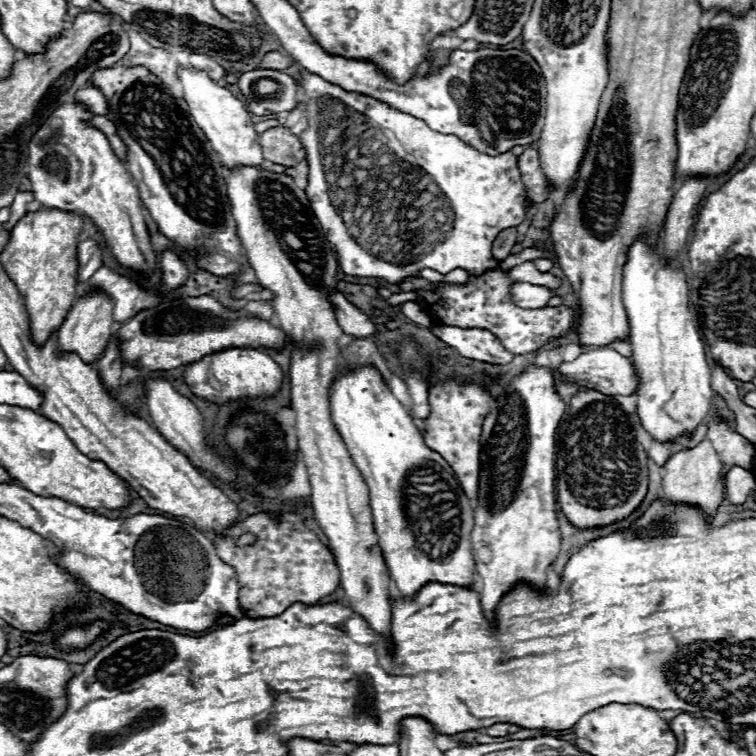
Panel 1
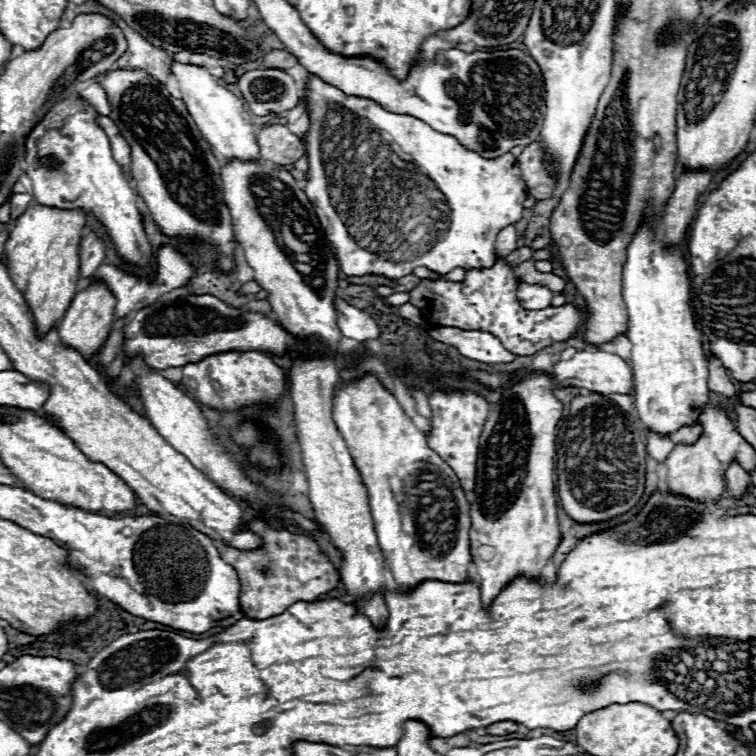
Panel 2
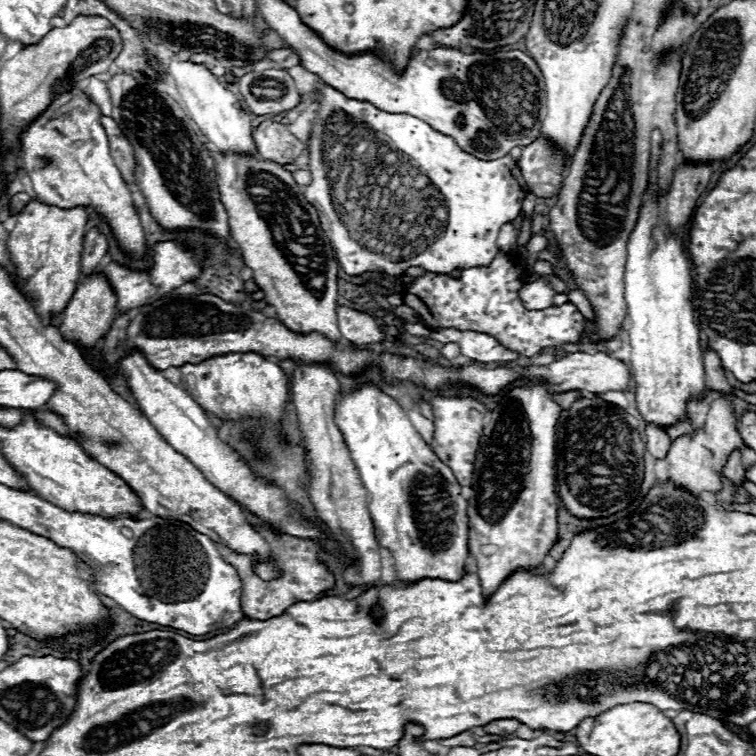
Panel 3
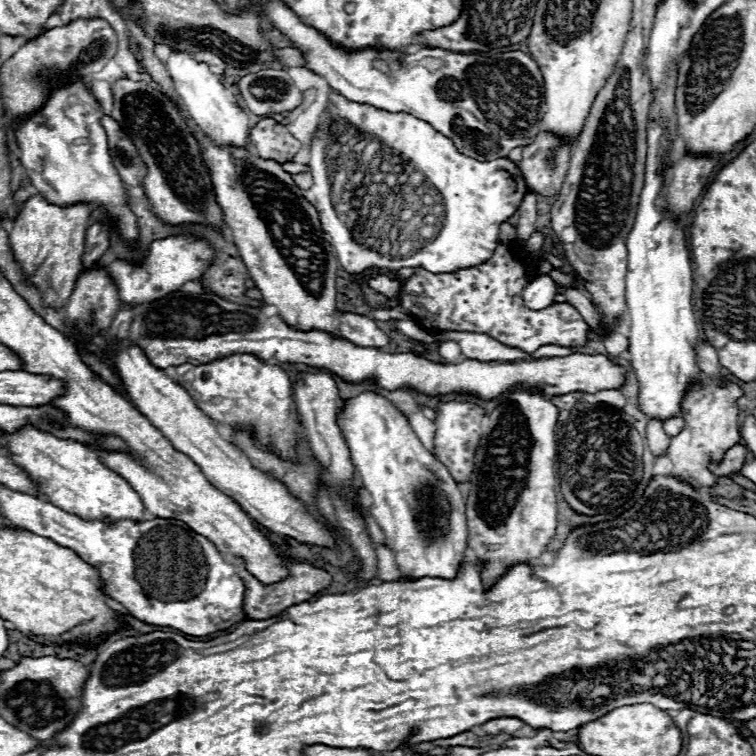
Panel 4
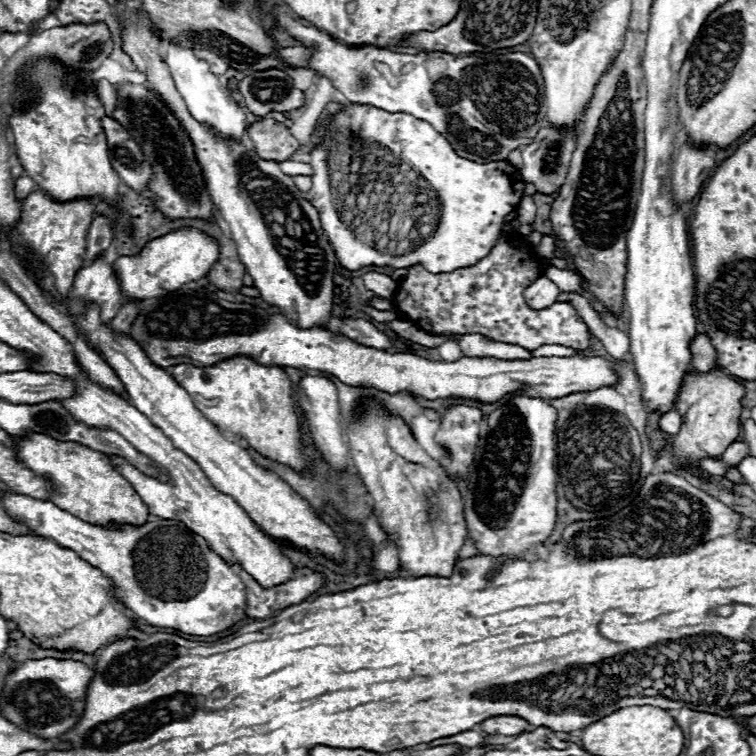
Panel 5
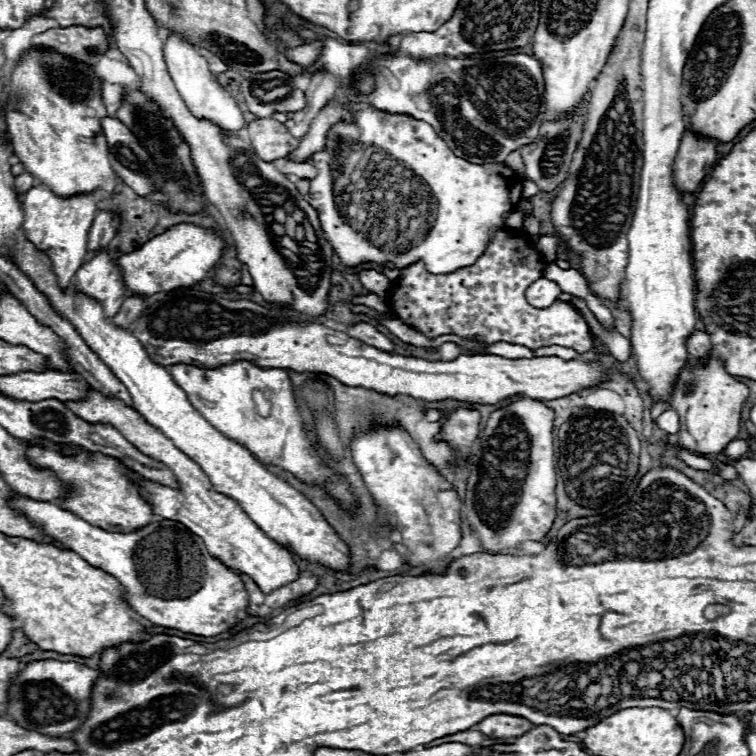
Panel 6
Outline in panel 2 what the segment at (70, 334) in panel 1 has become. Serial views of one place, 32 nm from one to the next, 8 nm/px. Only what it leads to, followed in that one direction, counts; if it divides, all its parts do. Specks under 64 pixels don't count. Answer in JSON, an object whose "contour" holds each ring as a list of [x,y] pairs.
{"contour":[[[90,280],[88,286],[84,286],[80,292],[76,292],[64,318],[58,324],[58,334],[60,334],[62,342],[76,348],[88,360],[100,348],[100,344],[104,344],[108,332],[112,330],[114,304],[116,304],[116,298],[110,294],[106,284],[98,282],[98,280]]]}

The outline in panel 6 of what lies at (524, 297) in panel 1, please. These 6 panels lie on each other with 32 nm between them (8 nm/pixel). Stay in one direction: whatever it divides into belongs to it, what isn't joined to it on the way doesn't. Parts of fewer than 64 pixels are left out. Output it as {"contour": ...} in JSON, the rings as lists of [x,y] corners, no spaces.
{"contour":[[[542,276],[526,290],[526,300],[536,308],[546,308],[552,302],[556,302],[560,294],[562,294],[560,286],[554,280],[548,280]]]}

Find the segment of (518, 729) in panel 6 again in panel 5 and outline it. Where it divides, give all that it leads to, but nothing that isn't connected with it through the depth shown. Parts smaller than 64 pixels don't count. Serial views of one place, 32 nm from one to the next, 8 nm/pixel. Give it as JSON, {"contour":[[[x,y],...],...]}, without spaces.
{"contour":[[[494,716],[494,718],[488,718],[482,724],[478,724],[478,728],[490,736],[518,736],[518,734],[530,730],[532,726],[518,716]]]}

